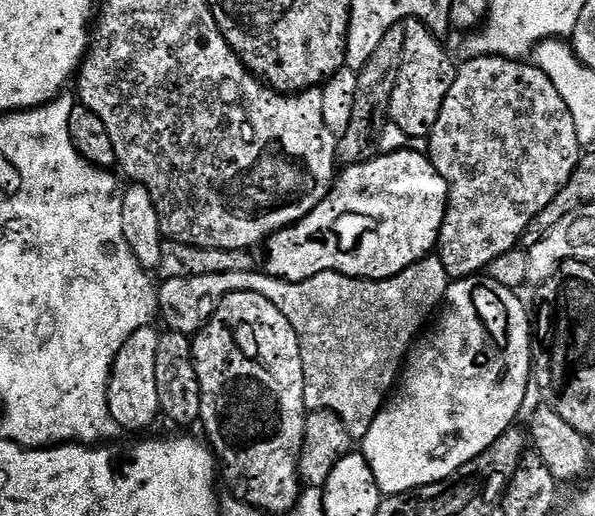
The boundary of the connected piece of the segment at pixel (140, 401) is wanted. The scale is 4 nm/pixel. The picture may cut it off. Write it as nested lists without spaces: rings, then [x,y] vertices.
[[[147,327],[136,331],[120,347],[120,351],[114,360],[114,366],[110,369],[110,386],[108,386],[108,407],[112,411],[112,419],[116,419],[119,430],[146,429],[154,420],[160,417],[160,395],[156,391],[156,347],[158,346],[159,330]]]

